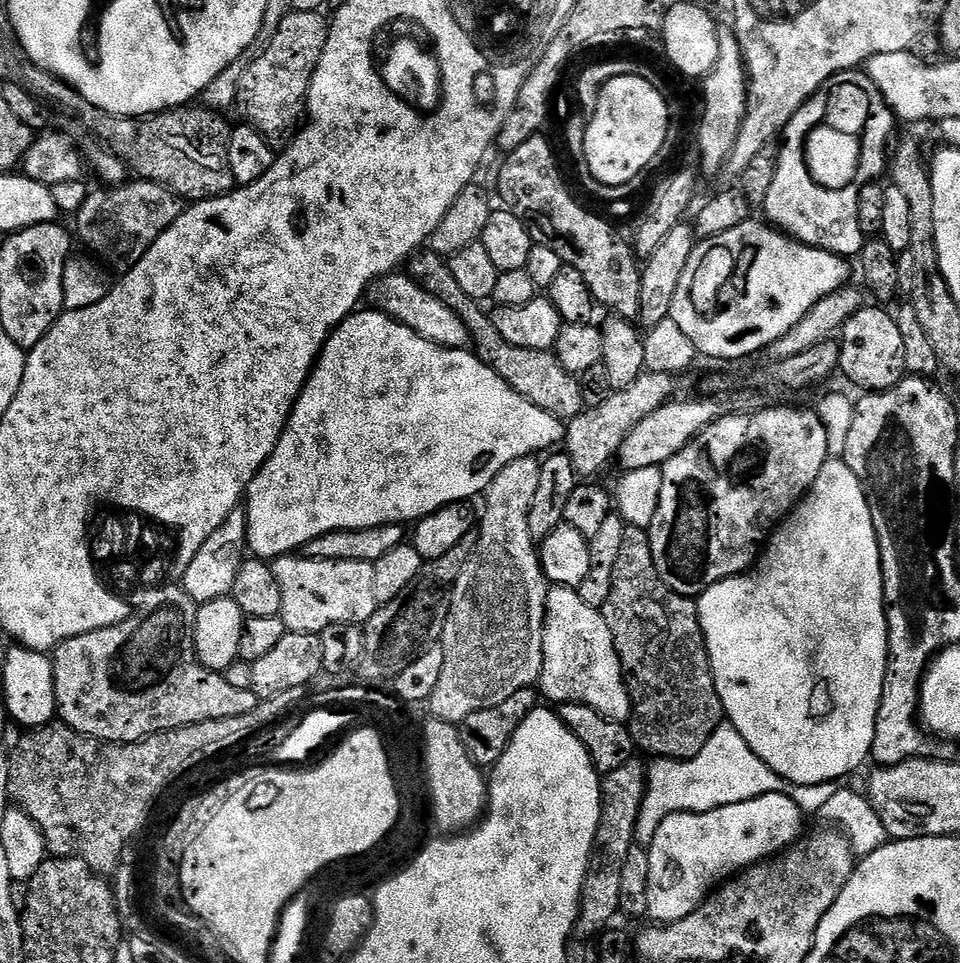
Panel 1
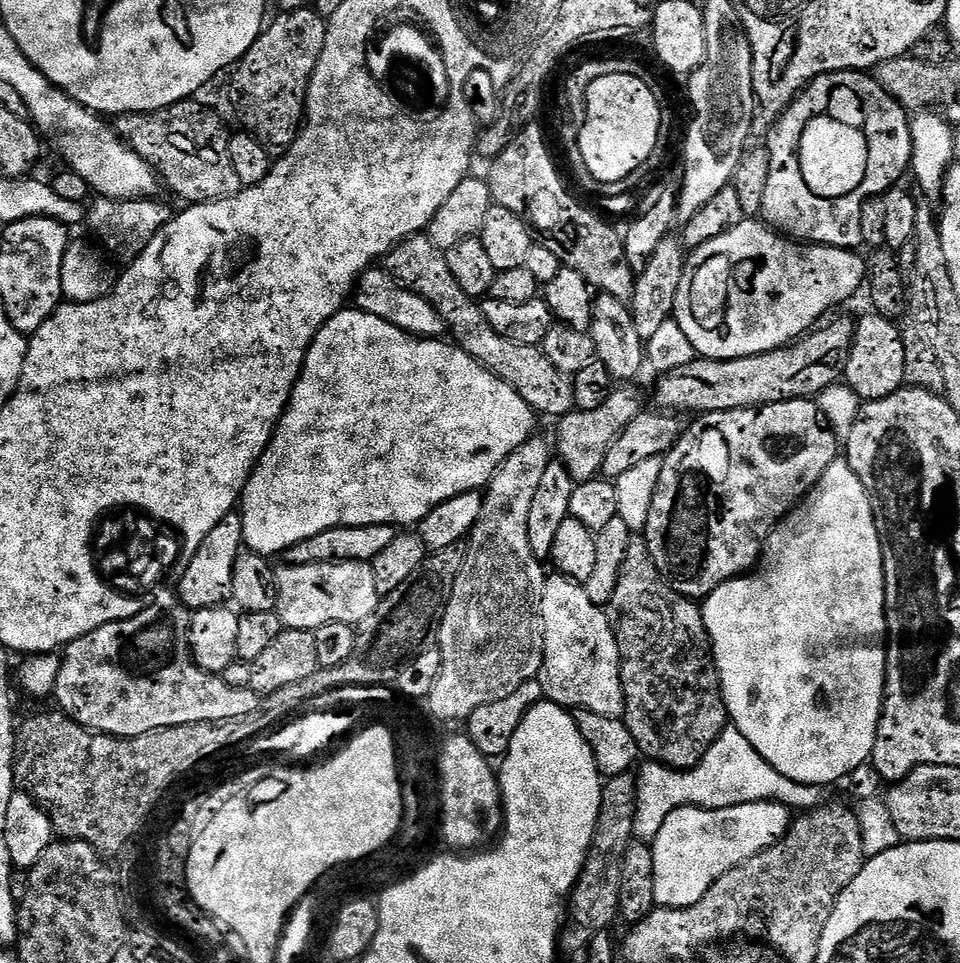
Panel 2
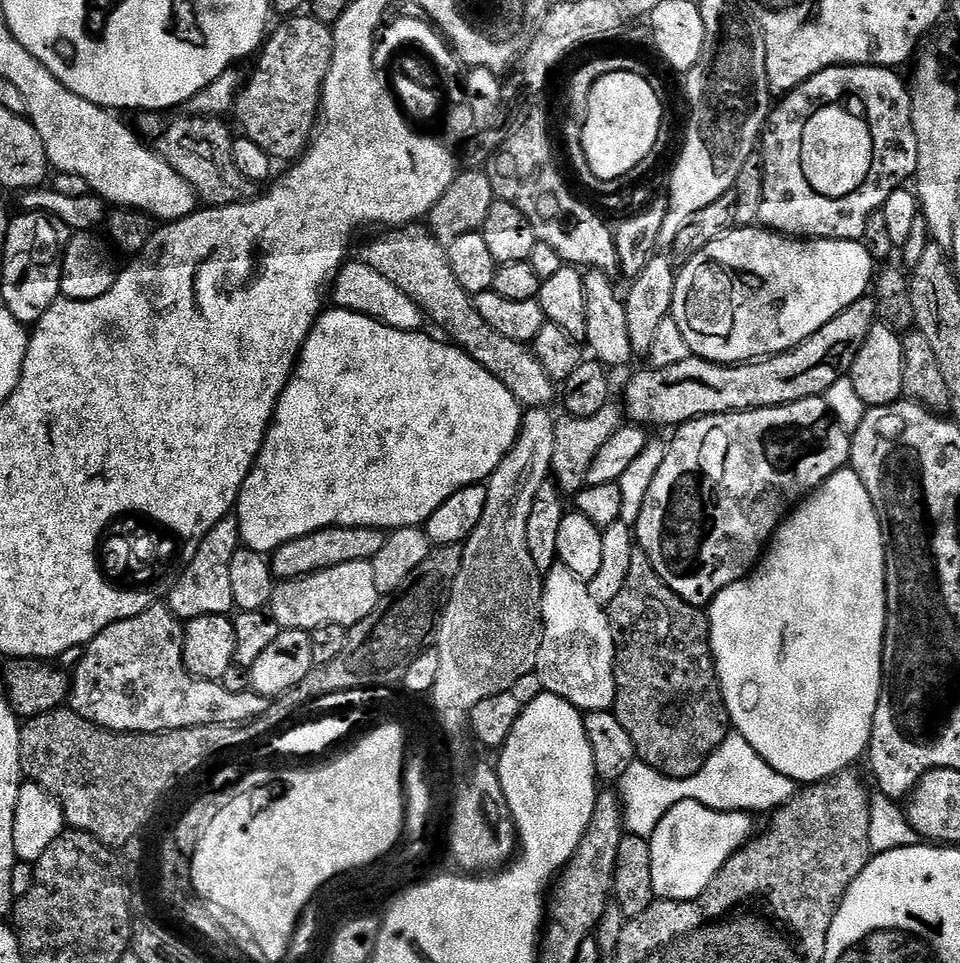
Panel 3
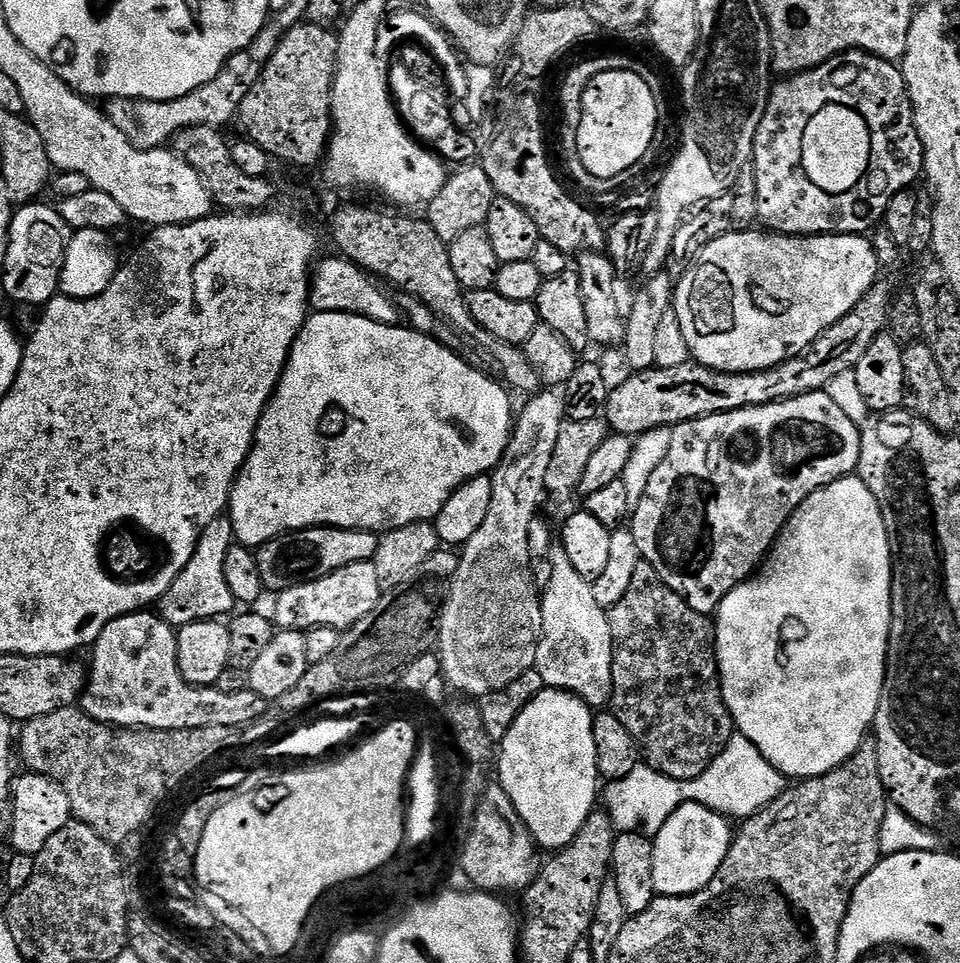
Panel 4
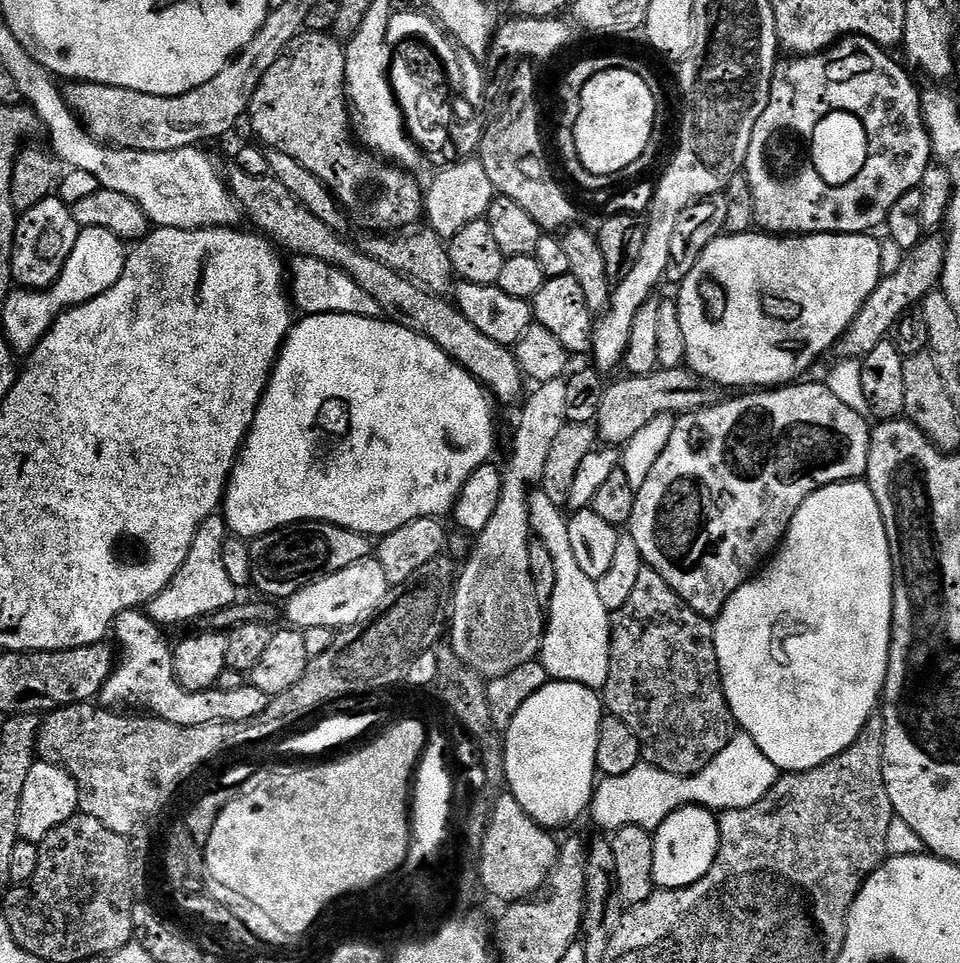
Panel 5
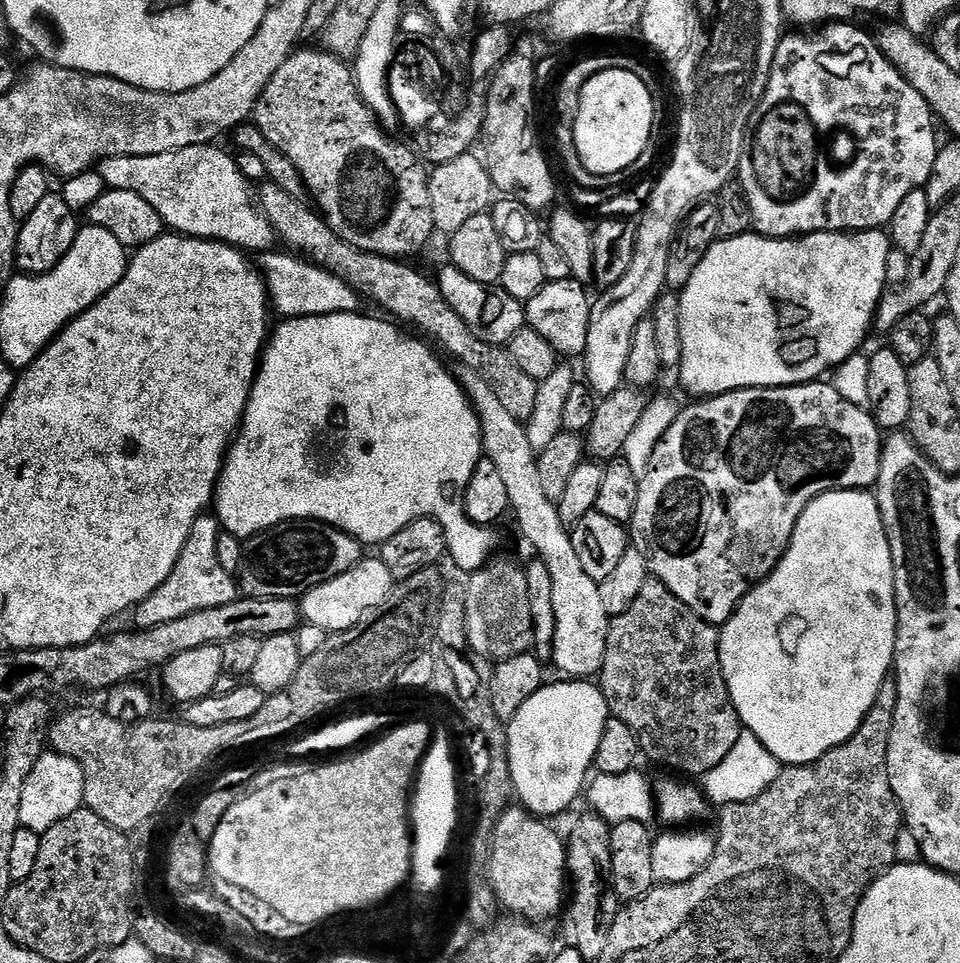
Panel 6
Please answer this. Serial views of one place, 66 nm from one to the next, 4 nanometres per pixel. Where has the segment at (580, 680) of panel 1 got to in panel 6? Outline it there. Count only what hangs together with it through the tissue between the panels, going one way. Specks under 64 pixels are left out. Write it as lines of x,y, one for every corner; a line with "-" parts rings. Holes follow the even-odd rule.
456,364
454,375
464,393
468,396
468,401
472,403
472,409
476,412
476,417
480,423
480,437
484,443
483,455
498,469
506,490
510,494
508,503
511,515
516,515
516,524
520,527
520,532
536,547
535,555
546,562
547,569
550,570
550,579
554,582
554,650
552,651
551,663
556,664
560,672
565,672
568,678
592,678
599,673
604,655
606,654
606,638
608,637
608,625
610,617
606,614
606,609
602,606
602,594
598,581
590,578
586,574
586,569
582,567
582,562
578,554
574,551
574,542
569,525
562,522
562,518
556,509
557,501
546,498
546,493
542,487
542,481
538,479
538,466
536,457
538,453
530,446
530,438
525,421
513,418
506,410
505,404
494,394
494,389
486,383
474,370
470,370
464,364

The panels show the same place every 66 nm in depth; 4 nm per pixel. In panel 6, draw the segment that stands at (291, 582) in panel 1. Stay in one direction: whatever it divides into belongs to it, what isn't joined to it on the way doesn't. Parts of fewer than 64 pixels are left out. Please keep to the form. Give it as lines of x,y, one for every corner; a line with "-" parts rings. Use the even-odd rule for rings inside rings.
365,558
346,570
346,574
338,574
338,578
330,578
304,593
299,601
300,615
303,623
322,626
322,630
329,634
350,630
350,626
357,624
363,616
369,616
375,608
382,606
393,587
392,575
386,570
383,560

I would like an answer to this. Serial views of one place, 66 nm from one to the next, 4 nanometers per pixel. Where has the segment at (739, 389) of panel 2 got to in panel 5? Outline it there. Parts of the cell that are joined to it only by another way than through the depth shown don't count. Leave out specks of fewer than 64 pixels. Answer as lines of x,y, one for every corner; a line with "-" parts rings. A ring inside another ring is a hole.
928,234
920,243
904,253
902,266
894,274
884,276
880,285
866,298
864,308
854,318
854,322
836,341
834,356
836,360
860,360
874,346
885,343
888,331
902,318
905,312
913,311
939,285
942,266
944,265
944,240
936,234
-
687,366
678,368
666,368
646,374
645,376
625,375
624,380
616,380
609,383
602,394
601,406
598,408
594,427
599,439
608,446
623,446
646,426
646,422
658,418
658,414
683,414
686,412
697,412
700,408
709,408
712,404
719,404
722,399
722,392
717,385
708,380
703,380
698,373

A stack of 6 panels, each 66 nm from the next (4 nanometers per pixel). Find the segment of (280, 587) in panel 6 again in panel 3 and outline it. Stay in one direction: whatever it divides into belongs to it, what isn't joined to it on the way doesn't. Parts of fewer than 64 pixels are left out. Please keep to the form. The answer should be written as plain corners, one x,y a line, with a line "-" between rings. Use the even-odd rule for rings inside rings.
323,528
278,546
270,556
272,573
276,575
277,581
283,582
318,574
322,570
330,570
346,562
362,562
363,560
371,562
374,554
382,550
384,538
385,533
379,528

